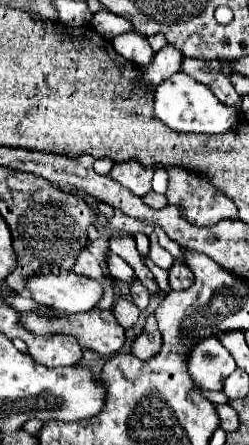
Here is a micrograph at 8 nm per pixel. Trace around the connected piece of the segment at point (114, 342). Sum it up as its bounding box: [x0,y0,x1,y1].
[22,308,124,356]

